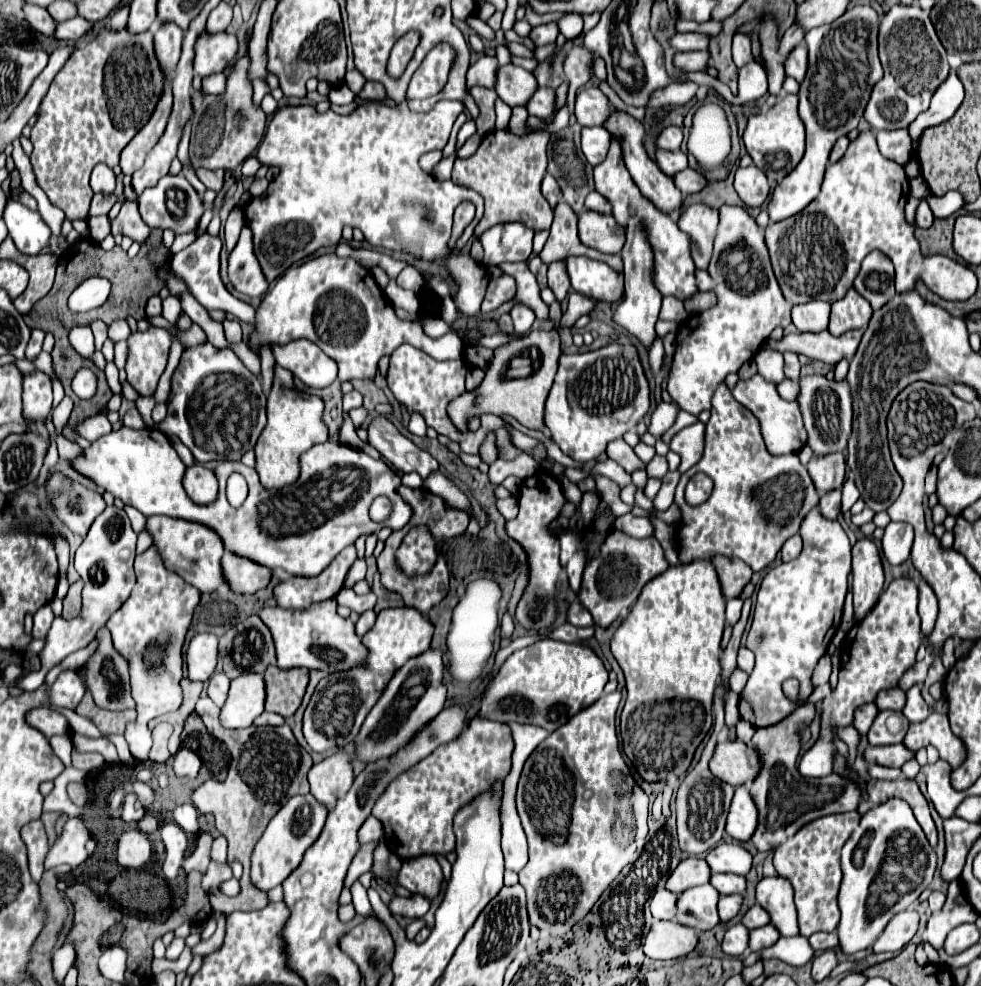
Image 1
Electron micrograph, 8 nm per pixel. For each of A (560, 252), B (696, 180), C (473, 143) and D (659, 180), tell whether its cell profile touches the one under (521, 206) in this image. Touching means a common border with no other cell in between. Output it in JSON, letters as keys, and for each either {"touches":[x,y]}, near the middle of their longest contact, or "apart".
{"A":{"touches":[552,219]},"B":"apart","C":{"touches":[474,152]},"D":"apart"}

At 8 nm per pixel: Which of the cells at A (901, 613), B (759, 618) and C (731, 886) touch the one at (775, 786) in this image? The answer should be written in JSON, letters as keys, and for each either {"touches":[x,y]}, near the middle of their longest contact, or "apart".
{"A":{"touches":[811,777]},"B":{"touches":[780,720]},"C":"apart"}

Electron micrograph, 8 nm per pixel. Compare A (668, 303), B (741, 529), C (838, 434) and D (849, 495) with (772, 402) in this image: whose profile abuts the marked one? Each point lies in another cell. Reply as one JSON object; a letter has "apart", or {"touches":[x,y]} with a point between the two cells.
{"A":"apart","B":{"touches":[760,427]},"C":{"touches":[802,420]},"D":"apart"}

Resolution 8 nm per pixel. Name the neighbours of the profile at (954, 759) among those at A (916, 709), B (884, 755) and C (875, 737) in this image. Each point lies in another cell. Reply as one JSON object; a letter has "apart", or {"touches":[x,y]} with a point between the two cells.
{"A":{"touches":[922,720]},"B":{"touches":[908,748]},"C":{"touches":[905,733]}}

